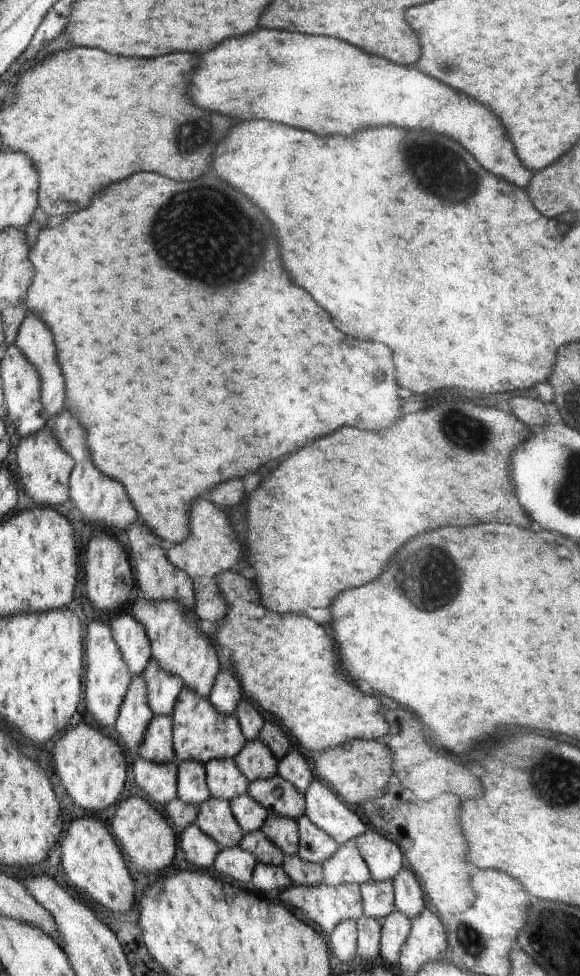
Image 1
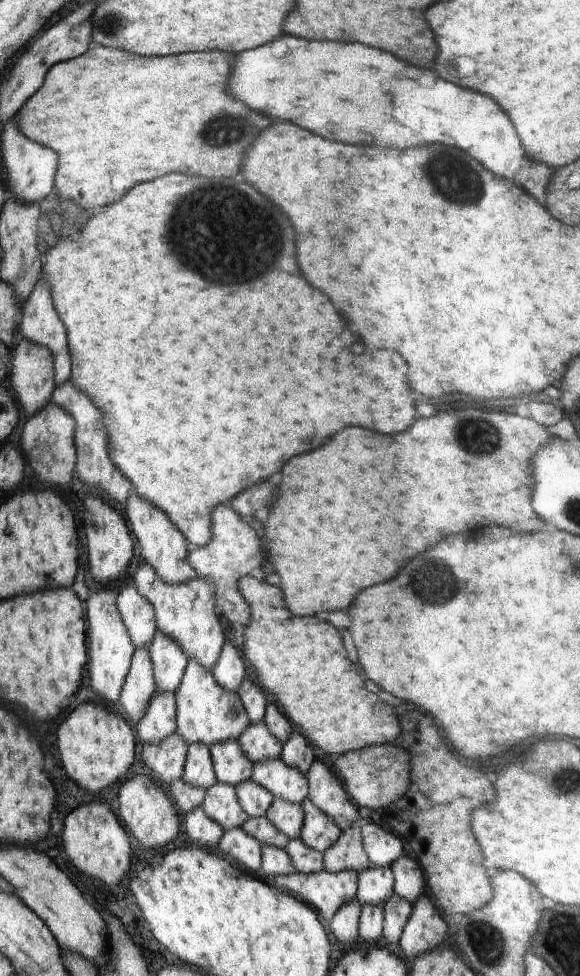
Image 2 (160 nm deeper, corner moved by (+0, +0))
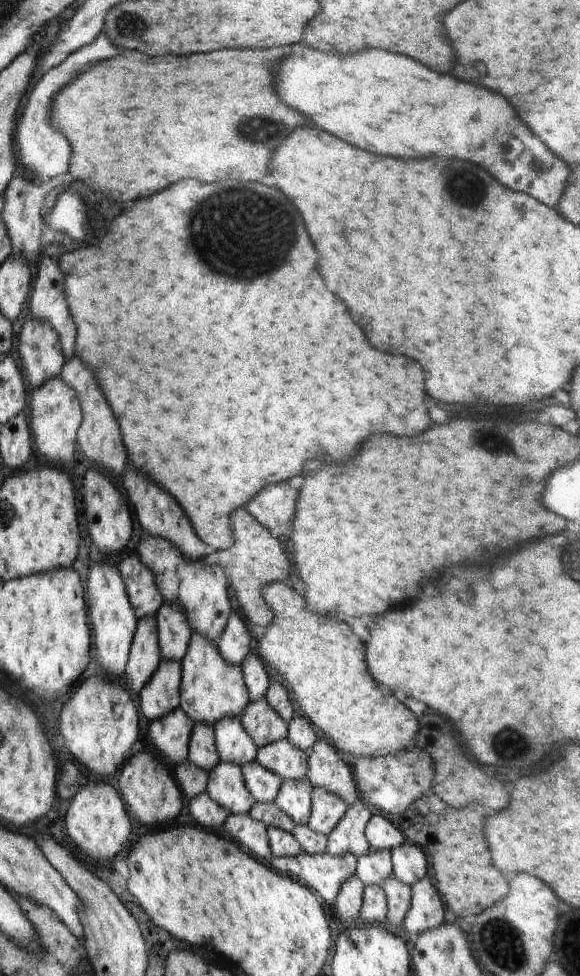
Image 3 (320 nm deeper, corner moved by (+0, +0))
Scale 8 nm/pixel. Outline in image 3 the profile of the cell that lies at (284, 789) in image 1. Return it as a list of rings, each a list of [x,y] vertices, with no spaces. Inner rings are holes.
[[[287,738],[271,742],[258,748],[258,761],[272,772],[278,773],[284,781],[307,778],[308,751],[301,751],[289,743]]]

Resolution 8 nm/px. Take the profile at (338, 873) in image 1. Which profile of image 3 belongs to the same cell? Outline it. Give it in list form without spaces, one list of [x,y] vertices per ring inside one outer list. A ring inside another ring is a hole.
[[[358,798],[346,809],[345,815],[327,836],[326,853],[332,856],[352,853],[357,858],[368,854],[371,848],[365,835],[365,828],[370,818],[372,818],[372,812]]]

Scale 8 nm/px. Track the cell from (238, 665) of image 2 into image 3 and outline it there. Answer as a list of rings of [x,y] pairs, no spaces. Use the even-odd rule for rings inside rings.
[[[239,612],[232,613],[227,628],[216,644],[227,663],[240,665],[245,659],[250,652],[250,633],[248,633],[247,621]]]

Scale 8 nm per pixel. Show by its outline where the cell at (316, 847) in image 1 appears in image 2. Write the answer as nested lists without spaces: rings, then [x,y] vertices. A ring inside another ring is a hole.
[[[307,797],[301,802],[304,809],[304,822],[301,828],[301,839],[307,847],[319,850],[322,854],[328,850],[335,840],[341,835],[341,828],[328,814],[322,812]]]

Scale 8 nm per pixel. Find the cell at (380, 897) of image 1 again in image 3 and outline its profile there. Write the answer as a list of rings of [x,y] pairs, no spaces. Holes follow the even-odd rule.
[[[391,850],[370,851],[357,858],[356,874],[368,885],[380,885],[393,874]]]

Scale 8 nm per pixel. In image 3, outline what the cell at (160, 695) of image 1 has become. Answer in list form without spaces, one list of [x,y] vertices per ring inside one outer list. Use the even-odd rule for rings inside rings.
[[[163,601],[156,615],[162,660],[181,662],[194,633],[183,608],[176,601]]]

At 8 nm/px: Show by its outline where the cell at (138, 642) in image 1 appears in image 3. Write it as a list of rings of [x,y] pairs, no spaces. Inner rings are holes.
[[[130,550],[119,564],[129,598],[138,618],[156,615],[164,598],[157,587],[154,573],[141,563],[138,550]]]

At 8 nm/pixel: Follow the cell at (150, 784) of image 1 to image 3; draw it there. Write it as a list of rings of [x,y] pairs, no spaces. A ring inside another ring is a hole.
[[[180,706],[150,722],[149,734],[152,743],[173,766],[186,760],[195,723]]]

